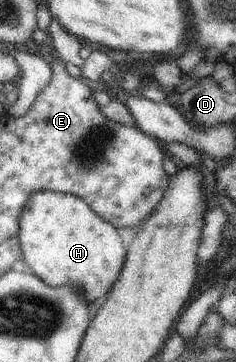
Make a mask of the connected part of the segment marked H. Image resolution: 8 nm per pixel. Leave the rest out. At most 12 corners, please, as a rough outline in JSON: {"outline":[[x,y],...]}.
{"outline":[[41,190],[18,215],[25,271],[93,303],[127,248],[75,194]]}

